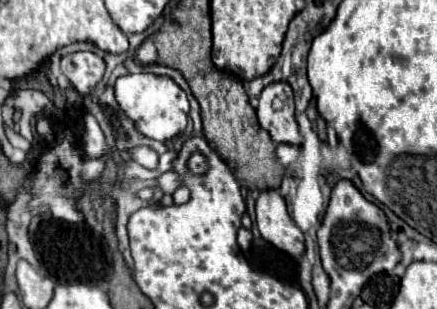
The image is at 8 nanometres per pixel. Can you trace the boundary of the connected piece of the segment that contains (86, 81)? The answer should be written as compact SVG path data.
M80 51L80 53L64 57L60 67L62 67L62 73L72 81L74 89L82 97L90 95L92 87L102 79L106 69L104 61L90 51Z

